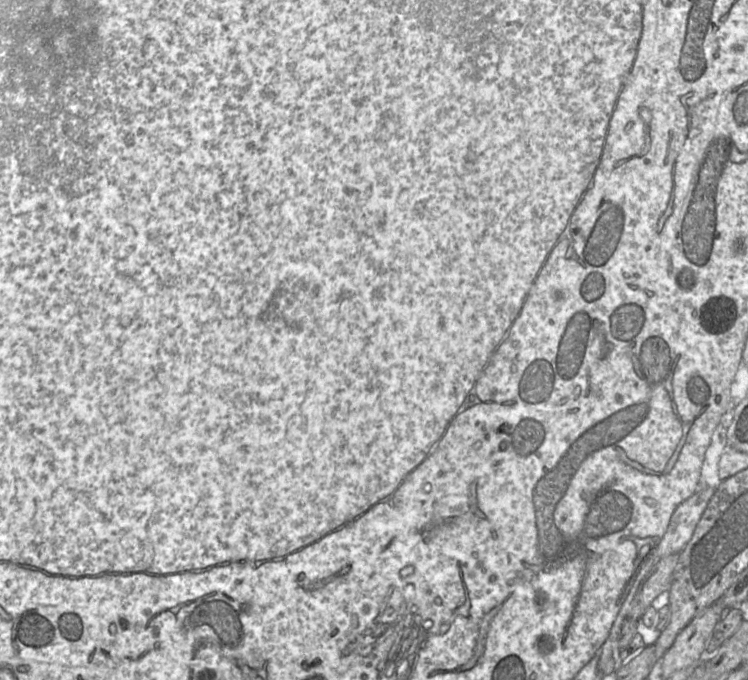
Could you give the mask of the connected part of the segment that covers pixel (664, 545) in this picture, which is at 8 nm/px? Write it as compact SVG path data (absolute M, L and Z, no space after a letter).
M712 487L697 489L676 507L664 536L652 551L655 559L683 551L715 491Z

